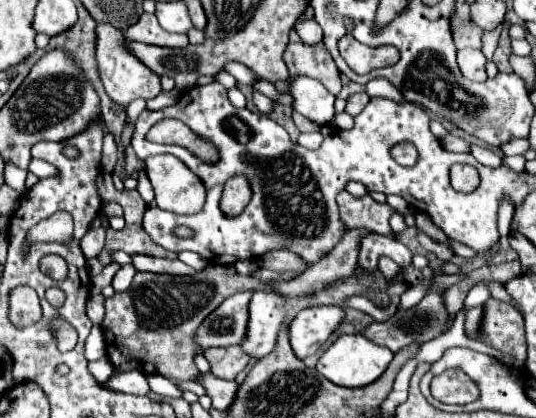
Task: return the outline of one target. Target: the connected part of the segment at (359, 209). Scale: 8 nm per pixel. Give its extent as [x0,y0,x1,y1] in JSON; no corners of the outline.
[339,191,393,237]

